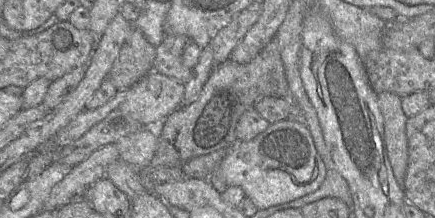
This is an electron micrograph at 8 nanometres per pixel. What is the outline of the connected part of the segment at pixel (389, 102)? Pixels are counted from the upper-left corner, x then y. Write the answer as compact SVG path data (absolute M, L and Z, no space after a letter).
M382 92L377 94L377 100L383 116L386 154L397 183L403 189L408 163L408 118L402 110L401 97L398 95Z

